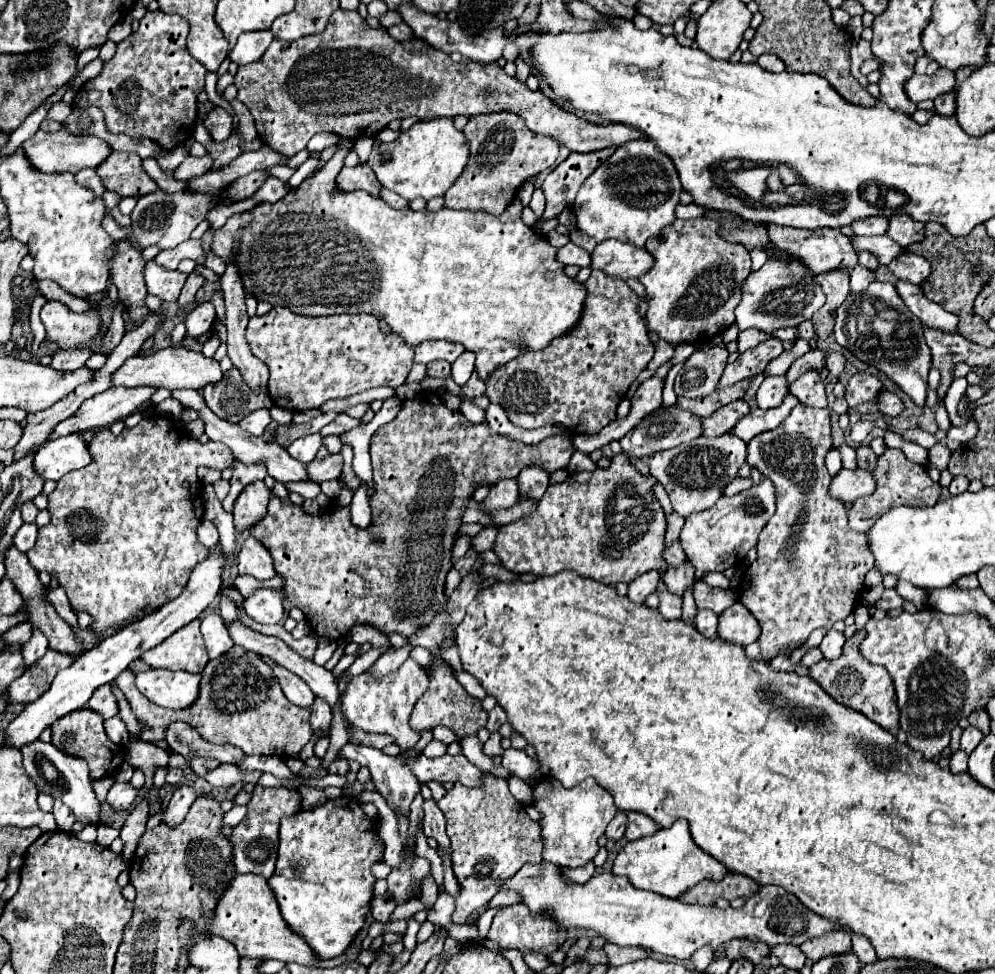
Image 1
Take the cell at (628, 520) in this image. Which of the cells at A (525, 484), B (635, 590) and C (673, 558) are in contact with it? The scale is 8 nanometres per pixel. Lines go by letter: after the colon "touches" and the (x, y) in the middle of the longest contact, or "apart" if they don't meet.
A: touches (544, 492)
B: touches (644, 572)
C: touches (662, 556)

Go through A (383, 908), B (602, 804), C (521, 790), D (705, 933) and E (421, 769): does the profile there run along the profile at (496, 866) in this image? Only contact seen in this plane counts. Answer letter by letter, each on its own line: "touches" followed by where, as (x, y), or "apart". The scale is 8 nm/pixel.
A: apart
B: touches (542, 840)
C: touches (513, 795)
D: touches (518, 871)
E: touches (472, 786)

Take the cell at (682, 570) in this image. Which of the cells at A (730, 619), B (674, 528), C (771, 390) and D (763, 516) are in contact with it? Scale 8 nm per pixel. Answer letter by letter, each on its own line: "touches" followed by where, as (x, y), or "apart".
A: apart
B: apart
C: apart
D: touches (694, 568)

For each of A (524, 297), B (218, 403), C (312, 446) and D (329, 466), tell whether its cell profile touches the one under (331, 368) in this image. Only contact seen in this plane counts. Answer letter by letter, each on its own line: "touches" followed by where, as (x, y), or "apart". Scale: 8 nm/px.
A: touches (324, 315)
B: touches (269, 396)
C: apart
D: apart

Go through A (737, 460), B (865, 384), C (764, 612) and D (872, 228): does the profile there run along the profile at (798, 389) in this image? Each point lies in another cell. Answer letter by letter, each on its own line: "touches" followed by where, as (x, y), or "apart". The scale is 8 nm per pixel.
A: apart
B: apart
C: touches (812, 406)
D: apart

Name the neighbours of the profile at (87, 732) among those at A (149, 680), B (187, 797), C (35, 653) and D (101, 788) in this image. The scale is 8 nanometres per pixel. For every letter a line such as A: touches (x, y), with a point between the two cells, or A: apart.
A: apart
B: apart
C: apart
D: touches (101, 778)

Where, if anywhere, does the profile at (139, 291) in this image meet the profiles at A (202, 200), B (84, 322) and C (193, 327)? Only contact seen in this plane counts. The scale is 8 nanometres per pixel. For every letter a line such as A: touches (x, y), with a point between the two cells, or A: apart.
A: touches (135, 245)
B: apart
C: apart

